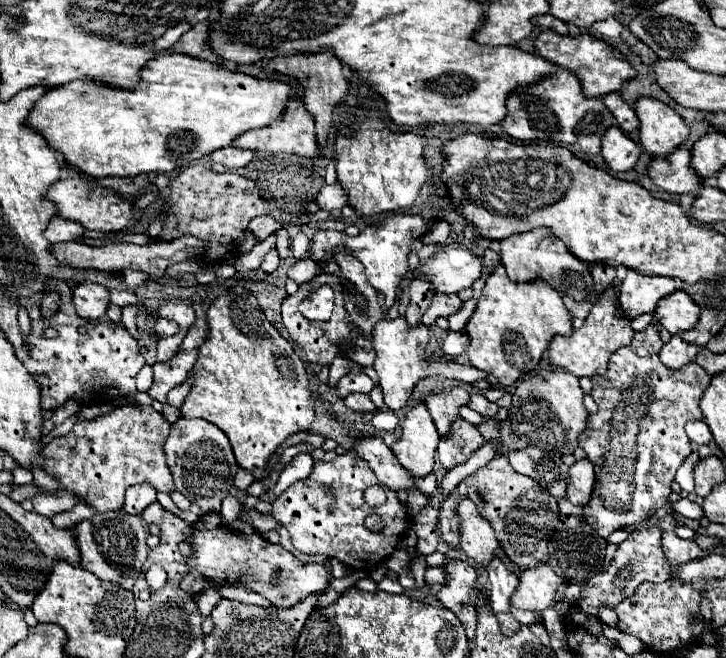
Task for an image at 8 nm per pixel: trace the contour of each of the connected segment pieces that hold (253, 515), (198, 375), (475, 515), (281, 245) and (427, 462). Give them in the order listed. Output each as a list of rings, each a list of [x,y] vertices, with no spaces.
[[[245,507],[245,519],[251,521],[251,525],[253,525],[259,533],[267,533],[267,531],[271,531],[271,529],[277,527],[277,521],[275,521],[271,515],[259,513],[259,511],[253,509],[253,507]]]
[[[237,279],[229,289],[225,289],[207,309],[207,337],[203,341],[203,345],[197,349],[197,363],[191,371],[191,379],[193,379],[193,387],[189,391],[189,395],[185,397],[183,405],[181,405],[181,413],[183,417],[201,417],[201,419],[207,419],[209,423],[215,423],[221,431],[225,431],[225,435],[229,437],[231,441],[231,447],[233,447],[233,453],[235,453],[235,459],[239,463],[239,467],[251,471],[255,475],[255,479],[265,479],[267,477],[267,461],[269,457],[275,453],[275,449],[293,433],[297,431],[307,431],[313,423],[313,401],[311,401],[311,393],[309,393],[309,383],[307,383],[307,371],[305,371],[305,363],[301,361],[301,357],[293,351],[291,343],[287,339],[281,339],[279,331],[267,321],[267,317],[263,315],[259,303],[257,303],[257,297],[245,287],[245,281],[243,279]]]
[[[463,497],[457,505],[457,517],[459,517],[459,539],[461,539],[461,549],[477,563],[477,565],[487,565],[489,559],[493,555],[501,555],[505,557],[501,551],[499,551],[499,543],[495,539],[495,531],[491,527],[491,523],[477,511],[477,507],[473,505],[473,501],[469,497]]]
[[[281,227],[279,231],[275,231],[273,233],[275,235],[275,243],[277,243],[277,251],[279,251],[279,257],[281,259],[285,259],[285,257],[289,257],[289,233],[287,233],[287,229],[285,227]]]
[[[419,403],[407,411],[401,429],[403,433],[391,445],[391,451],[397,455],[399,463],[413,475],[427,475],[433,469],[433,455],[441,437],[425,403]]]

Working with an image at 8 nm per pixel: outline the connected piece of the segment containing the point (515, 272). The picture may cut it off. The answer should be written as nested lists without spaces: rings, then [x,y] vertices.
[[[549,227],[533,229],[527,233],[519,233],[519,235],[511,235],[511,237],[503,239],[501,241],[501,263],[505,265],[507,275],[513,281],[531,281],[535,277],[545,279],[549,285],[553,285],[559,291],[559,295],[565,301],[565,307],[569,309],[569,313],[573,317],[585,319],[597,301],[589,265],[583,263],[581,259],[577,259],[565,247],[565,243],[553,235],[553,231]]]

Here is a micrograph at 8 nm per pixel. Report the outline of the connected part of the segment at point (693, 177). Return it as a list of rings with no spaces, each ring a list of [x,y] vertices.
[[[683,147],[667,157],[655,157],[649,165],[649,177],[657,187],[669,193],[697,195],[705,183],[691,167],[691,153]]]

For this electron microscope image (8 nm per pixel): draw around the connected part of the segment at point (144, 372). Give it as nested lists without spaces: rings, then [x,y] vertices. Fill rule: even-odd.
[[[145,365],[136,376],[136,387],[138,391],[147,391],[153,383],[152,367]]]

